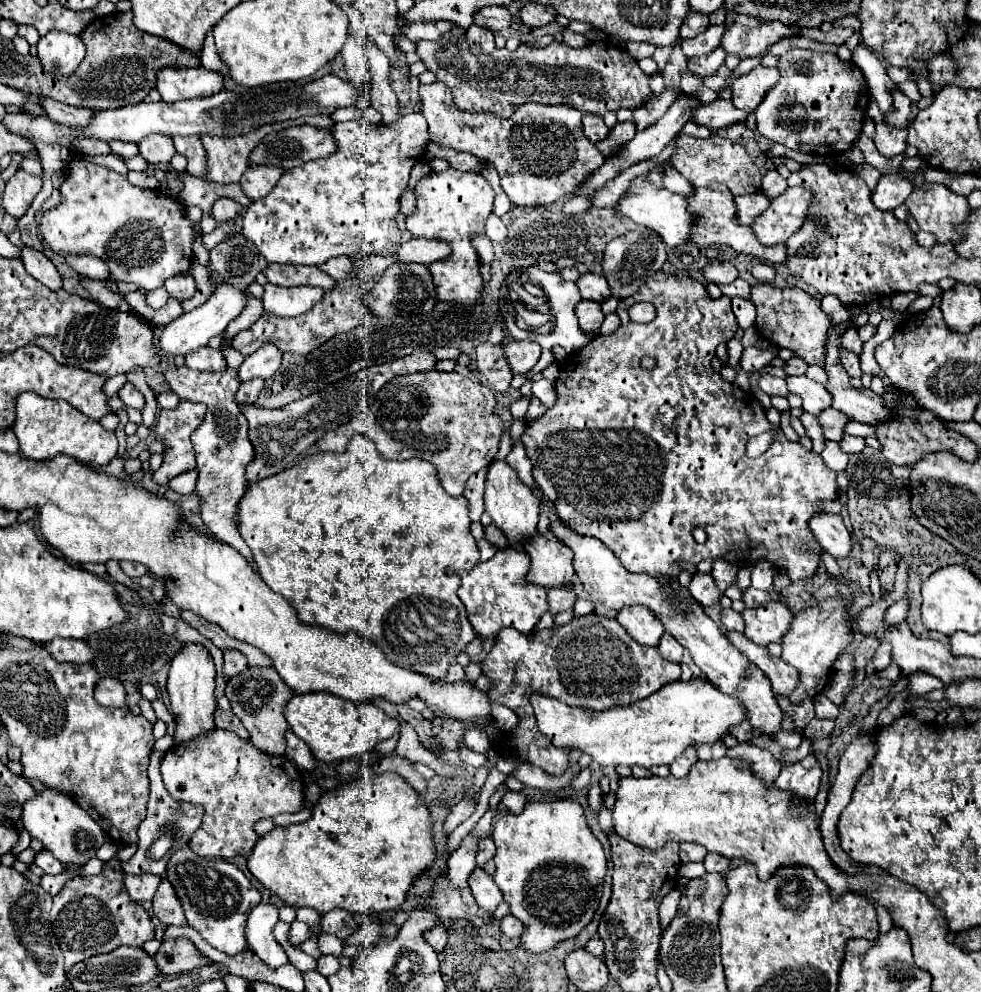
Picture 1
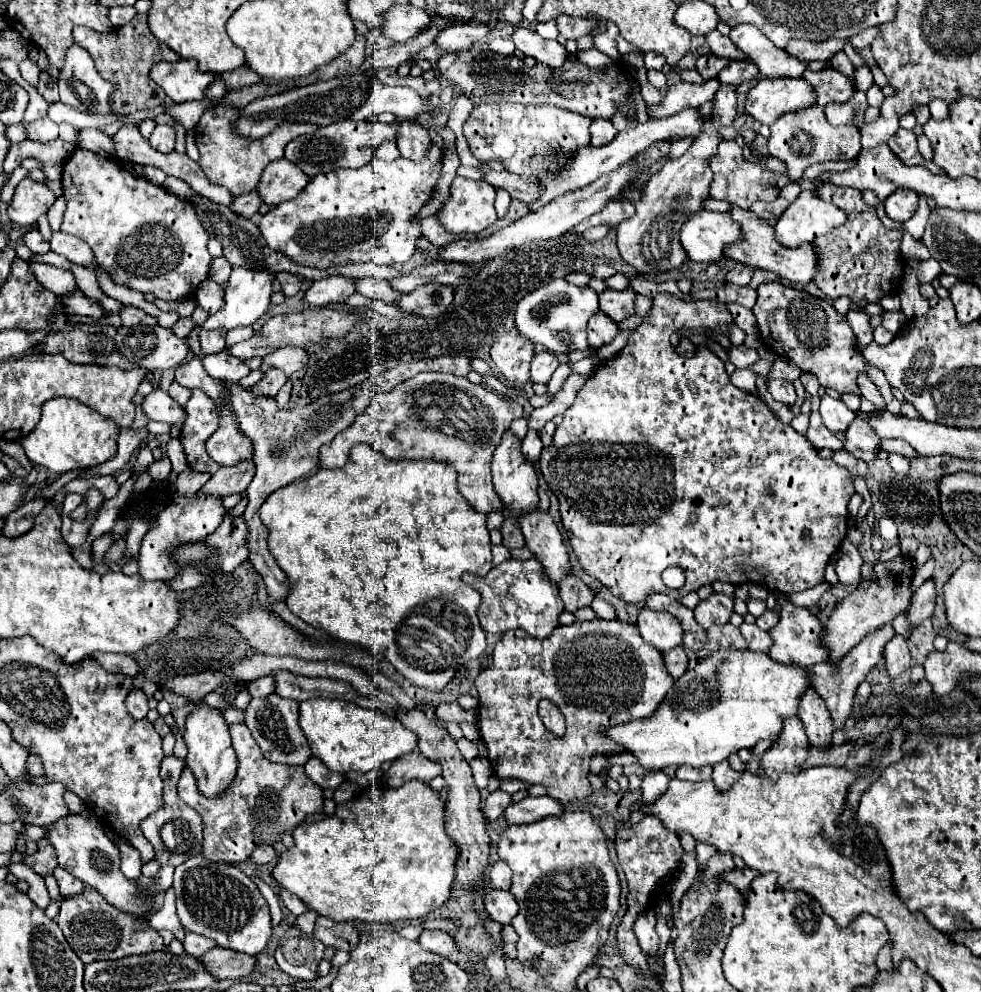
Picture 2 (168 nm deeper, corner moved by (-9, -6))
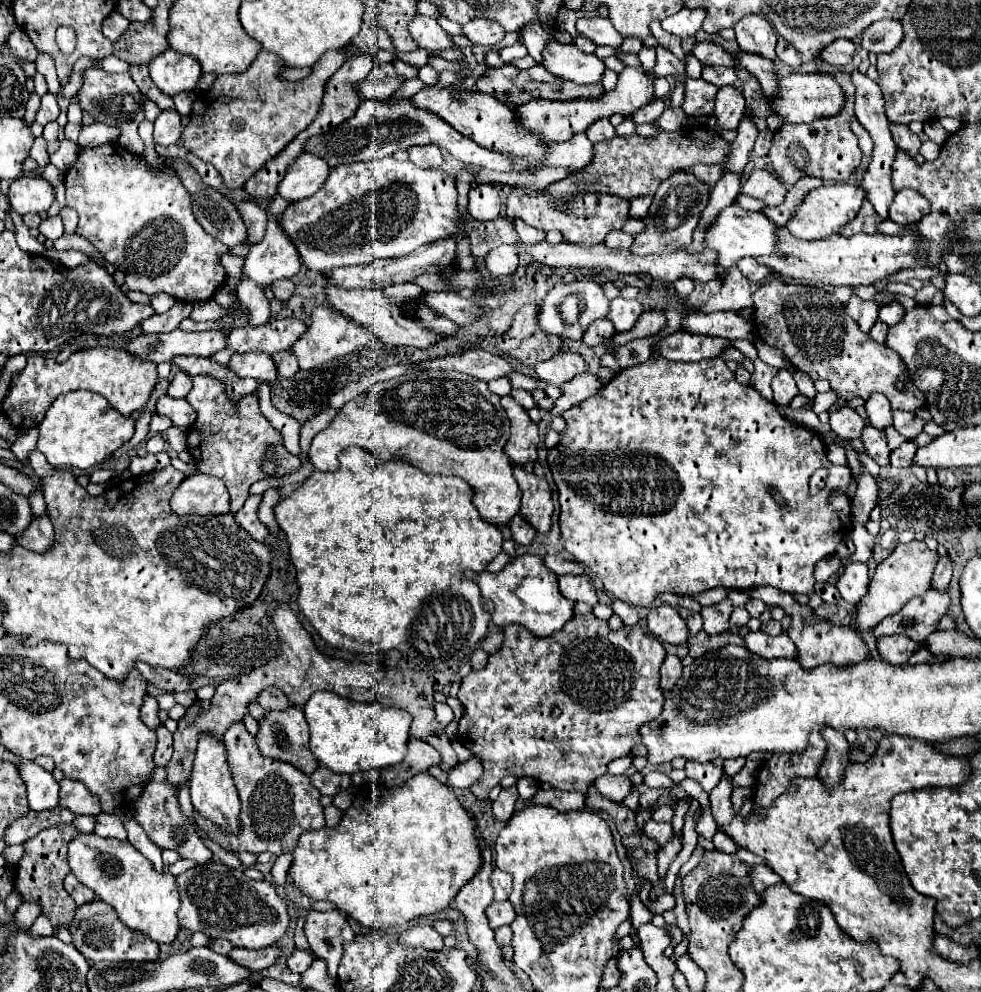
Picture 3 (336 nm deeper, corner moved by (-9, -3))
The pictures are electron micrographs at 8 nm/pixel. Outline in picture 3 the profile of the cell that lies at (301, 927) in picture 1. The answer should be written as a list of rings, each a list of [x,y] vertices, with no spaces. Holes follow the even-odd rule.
[[[295,948],[293,954],[287,958],[287,966],[291,972],[297,972],[297,974],[303,974],[313,962],[313,954],[309,950],[301,950],[301,948]]]

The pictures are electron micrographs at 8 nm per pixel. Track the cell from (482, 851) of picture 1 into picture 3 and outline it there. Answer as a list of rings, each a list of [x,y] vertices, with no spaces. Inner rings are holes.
[[[495,868],[493,876],[491,876],[491,884],[495,888],[495,900],[497,902],[503,902],[509,898],[509,892],[511,892],[511,876],[509,874]]]

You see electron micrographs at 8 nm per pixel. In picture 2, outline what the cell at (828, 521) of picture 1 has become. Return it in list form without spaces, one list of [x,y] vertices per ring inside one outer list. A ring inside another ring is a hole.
[[[847,537],[839,547],[839,559],[835,565],[839,581],[849,583],[849,585],[857,585],[861,581],[861,565],[863,565],[861,553]]]

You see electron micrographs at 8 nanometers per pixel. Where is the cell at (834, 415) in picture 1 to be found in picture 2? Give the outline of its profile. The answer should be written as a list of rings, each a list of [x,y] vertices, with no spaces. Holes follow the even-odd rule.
[[[855,417],[845,431],[845,437],[845,451],[849,451],[855,459],[861,459],[865,463],[871,463],[875,459],[881,437],[871,429],[865,419]]]

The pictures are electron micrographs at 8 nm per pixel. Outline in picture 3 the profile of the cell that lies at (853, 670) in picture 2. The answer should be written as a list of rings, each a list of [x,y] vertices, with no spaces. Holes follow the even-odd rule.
[[[929,588],[923,596],[911,598],[899,614],[887,616],[883,622],[875,626],[875,636],[881,638],[885,634],[905,634],[917,644],[923,644],[925,638],[937,630],[939,620],[949,610],[949,592]]]

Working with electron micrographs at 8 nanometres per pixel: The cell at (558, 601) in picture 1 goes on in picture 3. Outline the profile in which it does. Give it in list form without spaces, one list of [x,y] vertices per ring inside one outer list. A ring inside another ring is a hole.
[[[573,574],[559,576],[559,590],[565,598],[573,602],[587,602],[591,606],[597,604],[597,594],[585,576],[573,576]]]

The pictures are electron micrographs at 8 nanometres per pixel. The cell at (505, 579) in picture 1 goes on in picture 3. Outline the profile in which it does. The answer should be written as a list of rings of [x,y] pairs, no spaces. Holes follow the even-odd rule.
[[[531,554],[517,556],[497,574],[469,572],[467,576],[473,582],[477,582],[483,598],[493,600],[493,604],[495,604],[493,622],[497,626],[521,624],[533,636],[545,638],[545,636],[551,636],[553,632],[559,632],[573,618],[575,602],[561,596],[559,586],[557,586],[557,576],[543,564],[543,560],[539,556],[531,556]]]

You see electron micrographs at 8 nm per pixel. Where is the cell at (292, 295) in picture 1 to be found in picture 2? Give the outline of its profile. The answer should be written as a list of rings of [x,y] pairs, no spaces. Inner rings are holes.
[[[327,277],[313,281],[305,293],[305,307],[327,307],[333,303],[345,303],[345,299],[355,293],[353,279],[347,277]]]

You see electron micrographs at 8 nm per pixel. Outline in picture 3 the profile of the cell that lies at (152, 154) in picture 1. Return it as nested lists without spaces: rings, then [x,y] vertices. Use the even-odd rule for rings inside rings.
[[[173,108],[171,110],[161,110],[161,114],[155,120],[155,132],[153,132],[155,144],[159,144],[159,146],[177,144],[181,132],[183,132],[181,114]]]

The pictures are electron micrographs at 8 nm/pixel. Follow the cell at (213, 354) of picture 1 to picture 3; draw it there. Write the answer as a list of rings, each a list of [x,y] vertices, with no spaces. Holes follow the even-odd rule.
[[[265,352],[233,354],[229,366],[239,378],[253,378],[257,382],[275,382],[275,380],[279,380],[273,358]]]

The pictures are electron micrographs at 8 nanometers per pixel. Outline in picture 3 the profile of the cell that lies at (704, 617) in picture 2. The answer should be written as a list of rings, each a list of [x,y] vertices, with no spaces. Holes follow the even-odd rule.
[[[723,600],[715,606],[707,606],[701,608],[701,616],[703,616],[703,630],[707,634],[721,634],[729,628],[729,616],[733,612],[733,604],[731,600]]]

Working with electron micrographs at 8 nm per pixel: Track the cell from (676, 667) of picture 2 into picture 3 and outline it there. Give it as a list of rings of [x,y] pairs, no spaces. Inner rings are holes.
[[[677,656],[665,658],[665,662],[661,666],[661,682],[659,682],[659,688],[663,694],[675,686],[675,682],[681,678],[681,670],[683,670],[683,664]]]

